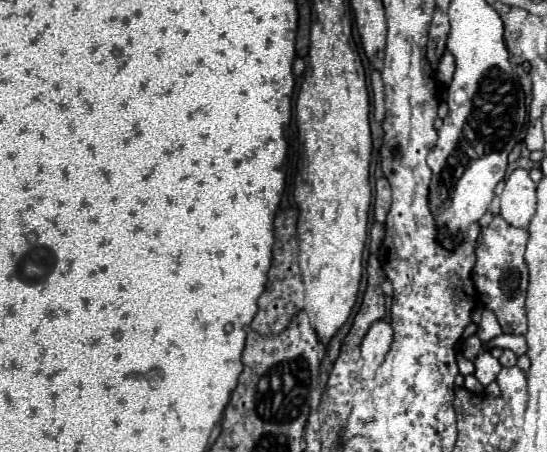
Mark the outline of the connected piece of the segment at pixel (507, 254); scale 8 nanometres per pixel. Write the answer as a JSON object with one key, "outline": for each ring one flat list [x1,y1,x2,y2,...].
{"outline":[[495,216,493,222,481,230,475,246,477,262,473,266,471,278,479,292,481,302,497,314,505,334,525,334,527,316,525,316,525,292,527,292,527,266,523,260,527,230,509,226,501,216]]}

